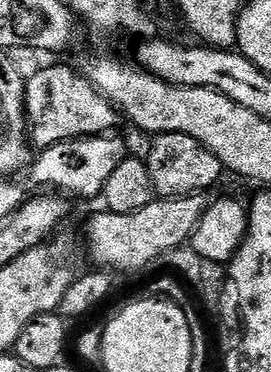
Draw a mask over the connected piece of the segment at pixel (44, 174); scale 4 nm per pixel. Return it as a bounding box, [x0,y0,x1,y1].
[30,133,126,199]

